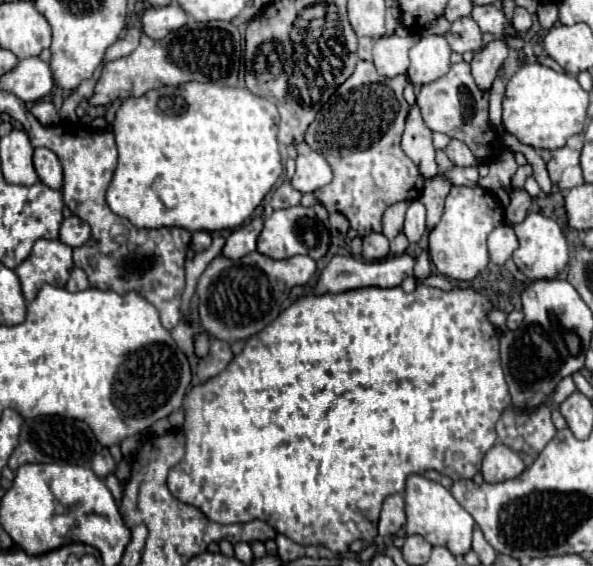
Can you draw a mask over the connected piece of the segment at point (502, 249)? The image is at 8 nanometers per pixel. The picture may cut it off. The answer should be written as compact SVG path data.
M499 225L497 229L491 231L487 245L489 245L489 259L495 265L503 265L513 255L513 251L517 249L519 243L509 225Z

